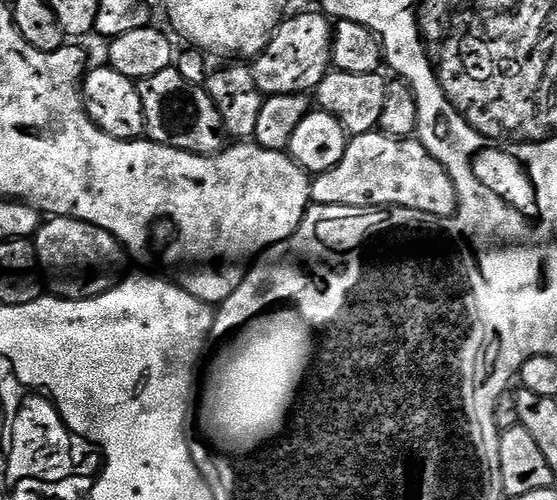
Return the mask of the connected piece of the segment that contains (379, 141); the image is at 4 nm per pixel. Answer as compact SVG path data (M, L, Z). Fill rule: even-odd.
M367 132L361 136L351 137L346 146L346 154L342 154L342 162L320 176L312 176L312 204L322 206L346 206L347 208L409 208L422 210L422 214L435 216L454 216L456 214L456 191L450 174L415 138L395 140L383 132Z

